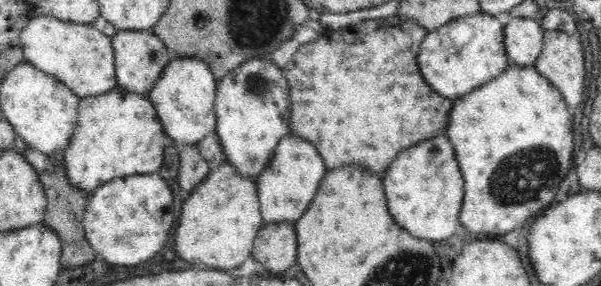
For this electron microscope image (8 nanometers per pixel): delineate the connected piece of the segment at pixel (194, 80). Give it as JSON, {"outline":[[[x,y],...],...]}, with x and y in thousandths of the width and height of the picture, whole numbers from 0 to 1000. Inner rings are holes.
{"outline":[[[298,199],[283,213],[268,252],[260,297],[245,325],[246,350],[258,378],[273,462],[298,524],[309,510],[328,510],[358,455],[358,346],[363,280],[341,217],[329,203]]]}

